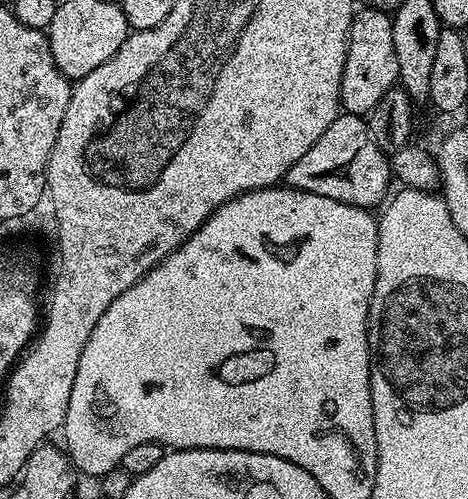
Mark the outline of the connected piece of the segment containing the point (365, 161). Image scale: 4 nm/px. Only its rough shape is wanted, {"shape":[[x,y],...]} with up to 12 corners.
{"shape":[[341,113],[283,182],[351,207],[385,202],[389,156]]}

